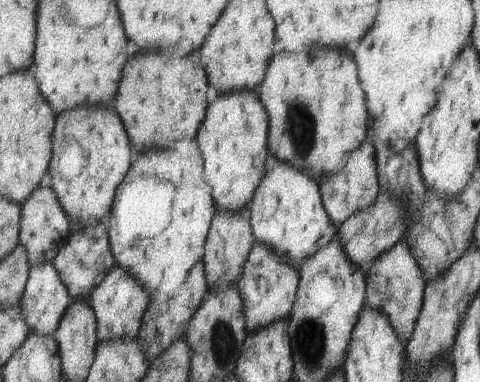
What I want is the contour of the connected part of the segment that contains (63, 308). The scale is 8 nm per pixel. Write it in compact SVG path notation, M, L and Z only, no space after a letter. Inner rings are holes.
M54 262L31 267L25 292L19 303L23 309L24 321L27 321L28 329L31 329L30 333L52 337L58 331L72 300L71 293L68 293L68 286L63 277L60 277L59 269L56 269Z

